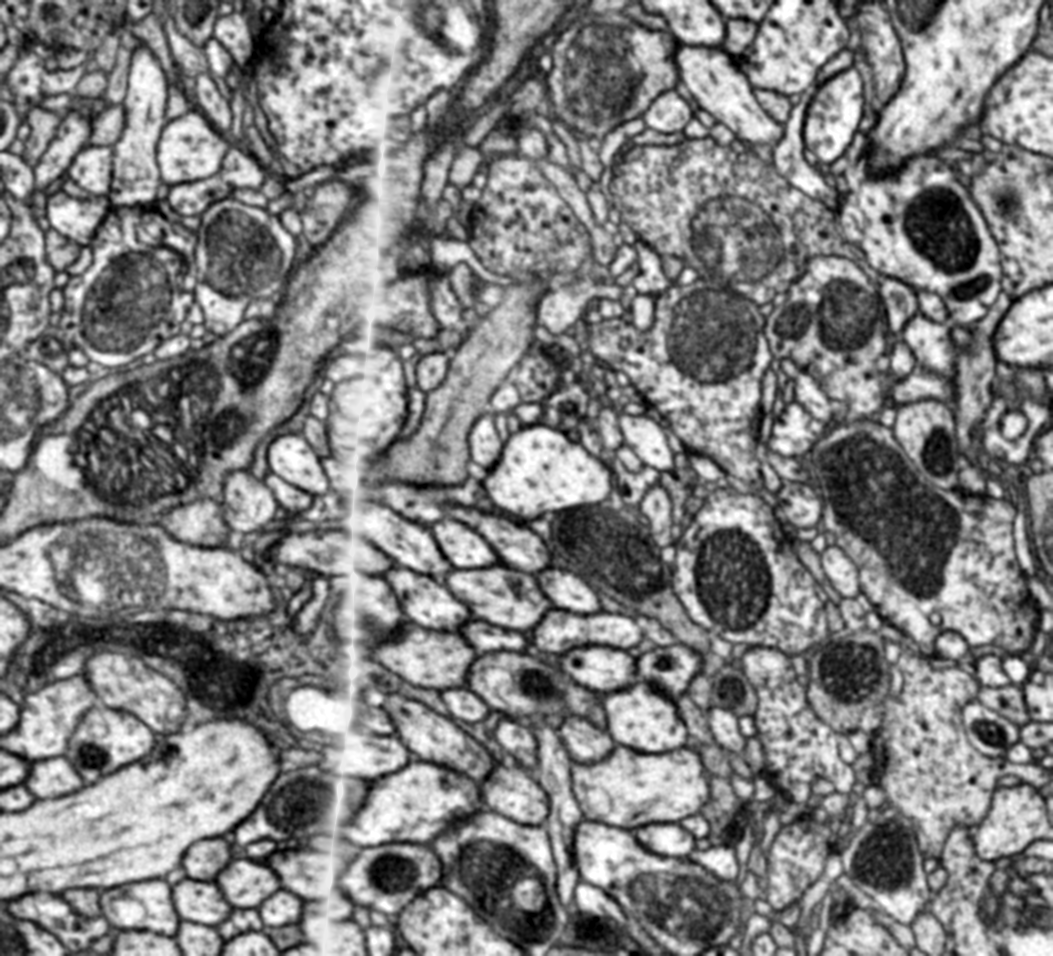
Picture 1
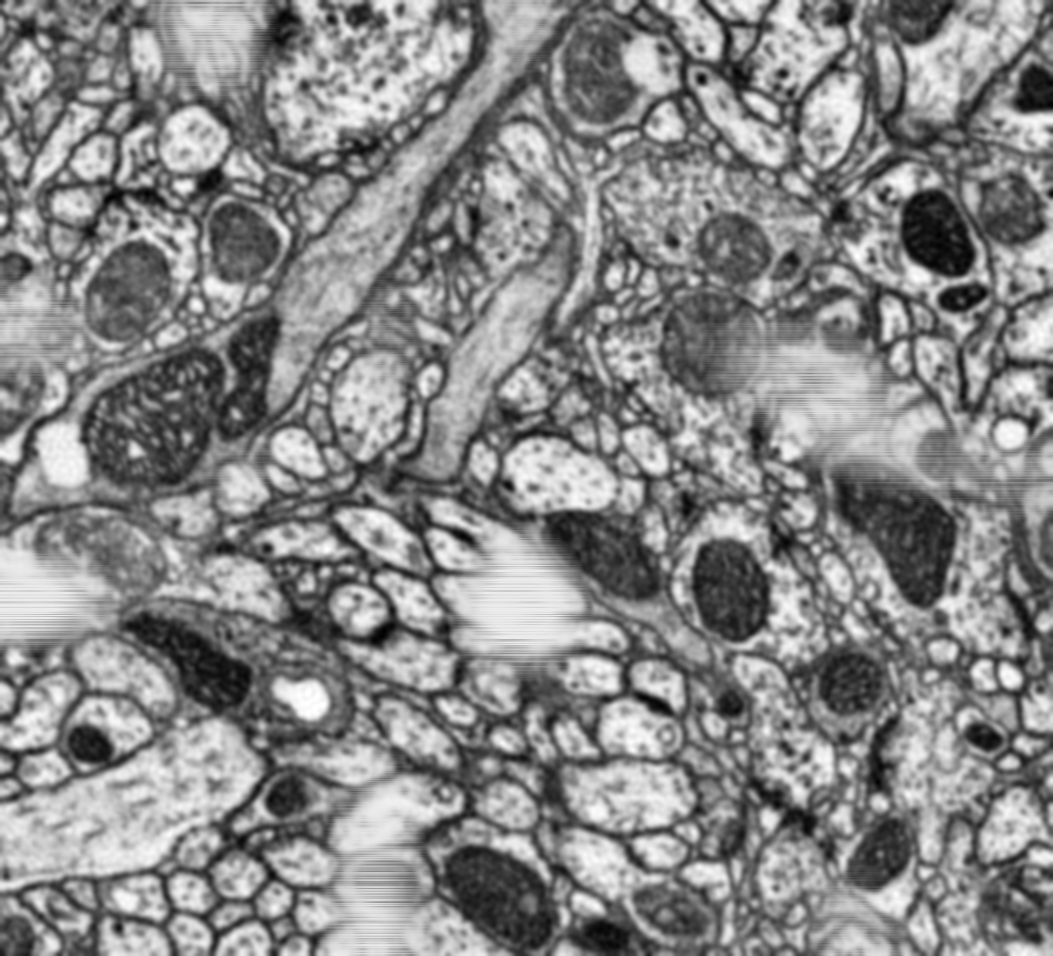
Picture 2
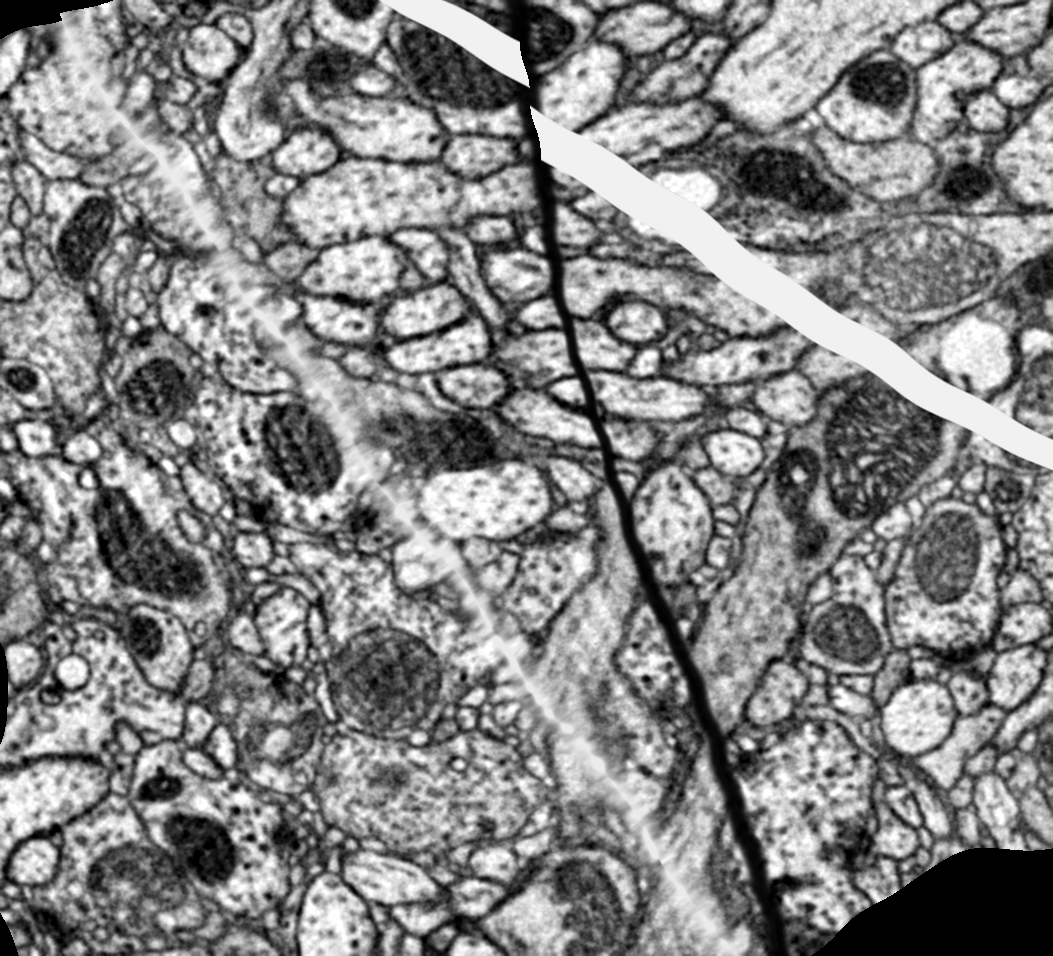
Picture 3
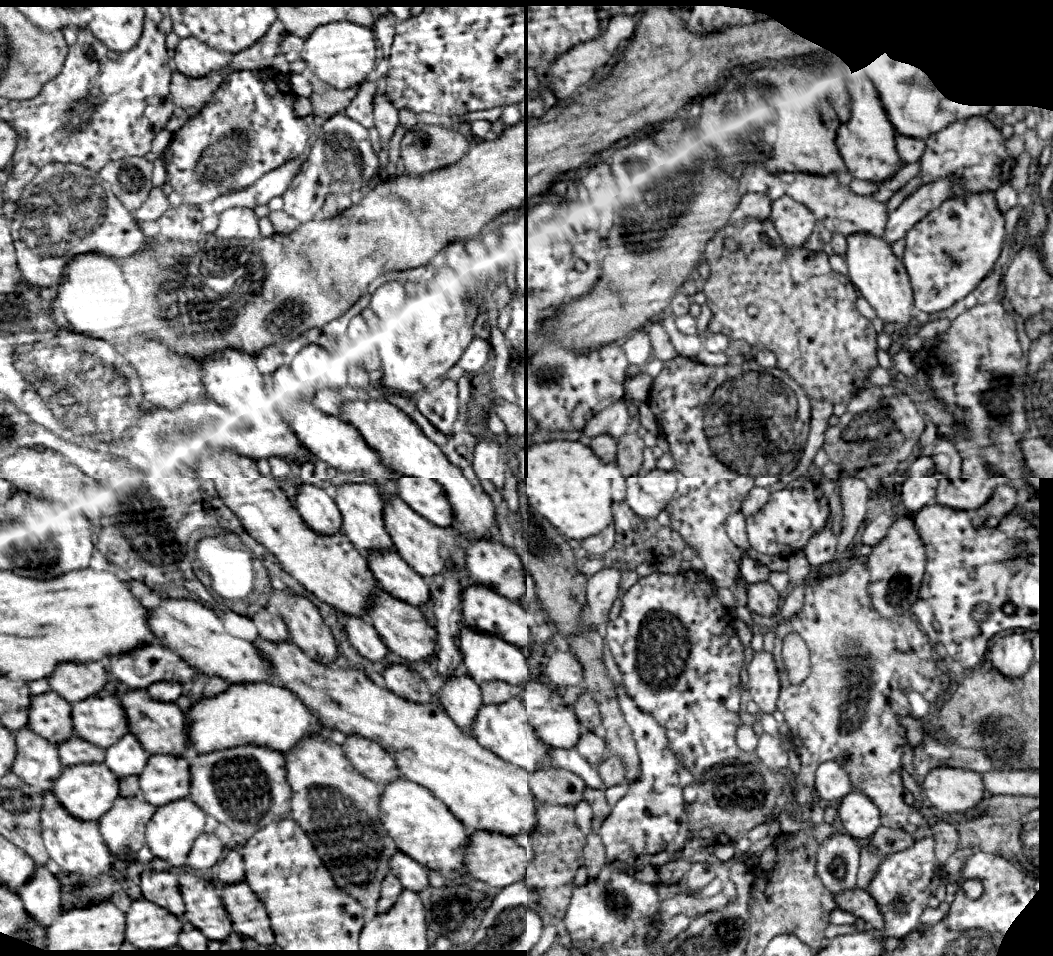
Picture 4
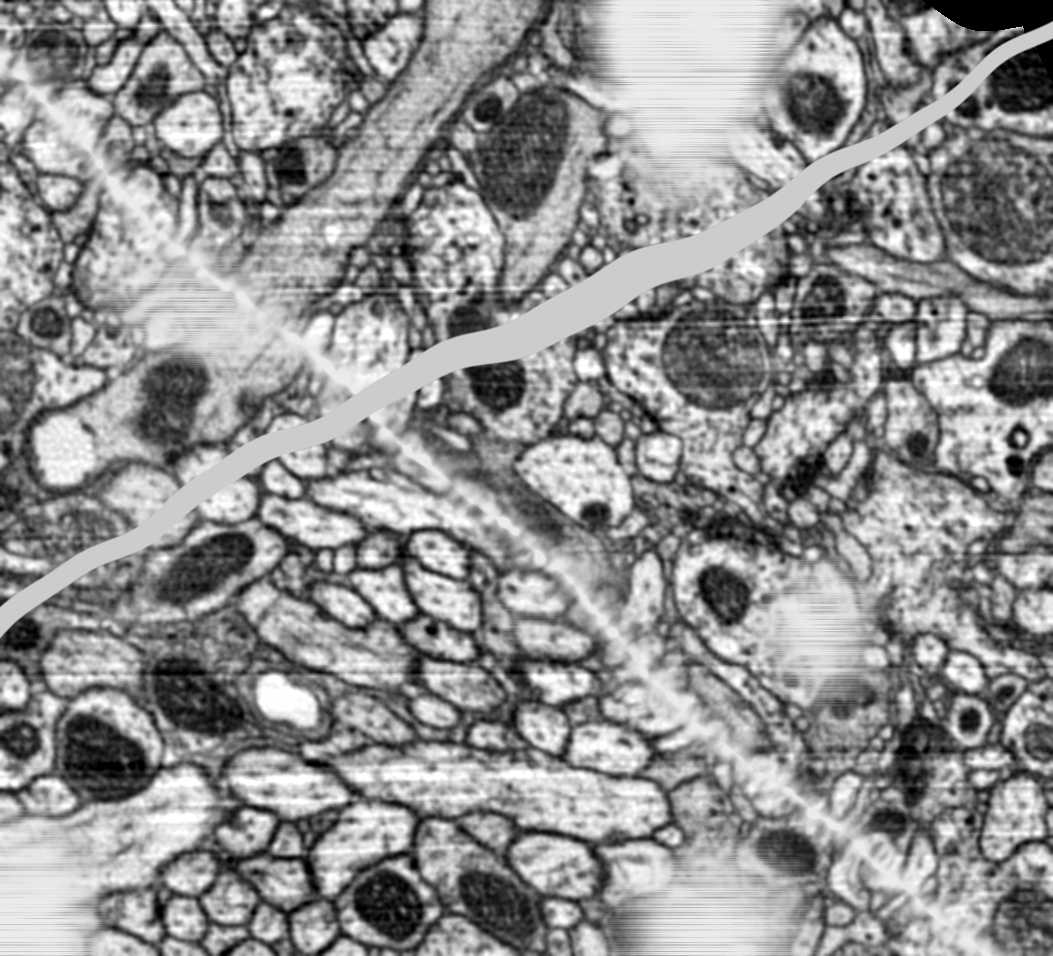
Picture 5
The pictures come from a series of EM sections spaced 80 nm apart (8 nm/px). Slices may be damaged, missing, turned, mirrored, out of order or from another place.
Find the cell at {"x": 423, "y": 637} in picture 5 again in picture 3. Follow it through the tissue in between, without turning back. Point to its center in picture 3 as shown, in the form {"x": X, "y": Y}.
{"x": 550, "y": 311}

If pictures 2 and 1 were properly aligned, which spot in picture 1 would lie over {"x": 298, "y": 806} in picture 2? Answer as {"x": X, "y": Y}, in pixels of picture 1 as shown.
{"x": 297, "y": 814}

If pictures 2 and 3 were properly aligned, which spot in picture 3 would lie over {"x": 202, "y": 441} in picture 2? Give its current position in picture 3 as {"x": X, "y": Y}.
{"x": 829, "y": 434}

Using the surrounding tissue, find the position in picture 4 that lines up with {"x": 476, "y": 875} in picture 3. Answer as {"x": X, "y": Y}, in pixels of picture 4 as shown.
{"x": 812, "y": 213}

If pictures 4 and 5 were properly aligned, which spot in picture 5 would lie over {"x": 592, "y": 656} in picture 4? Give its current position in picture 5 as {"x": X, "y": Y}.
{"x": 664, "y": 629}

